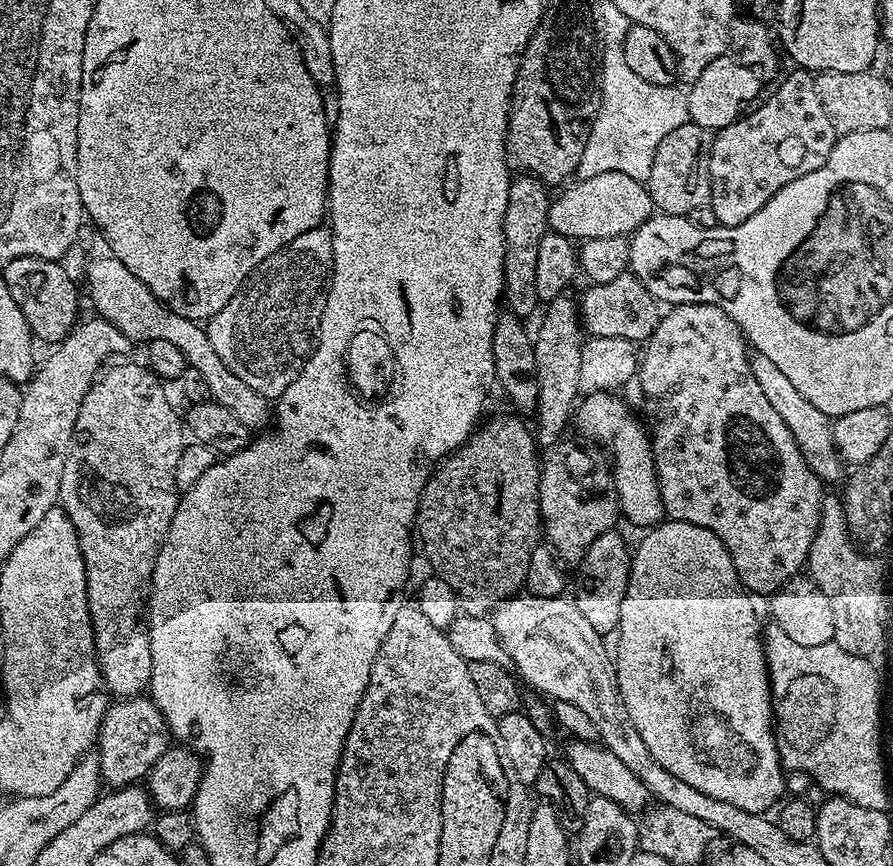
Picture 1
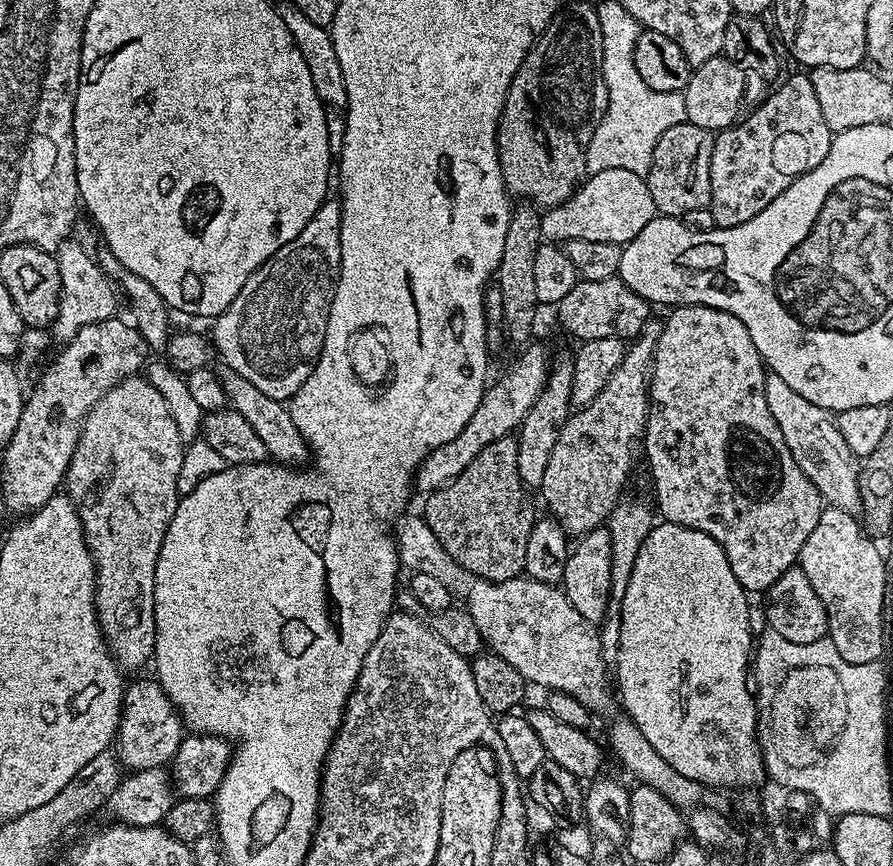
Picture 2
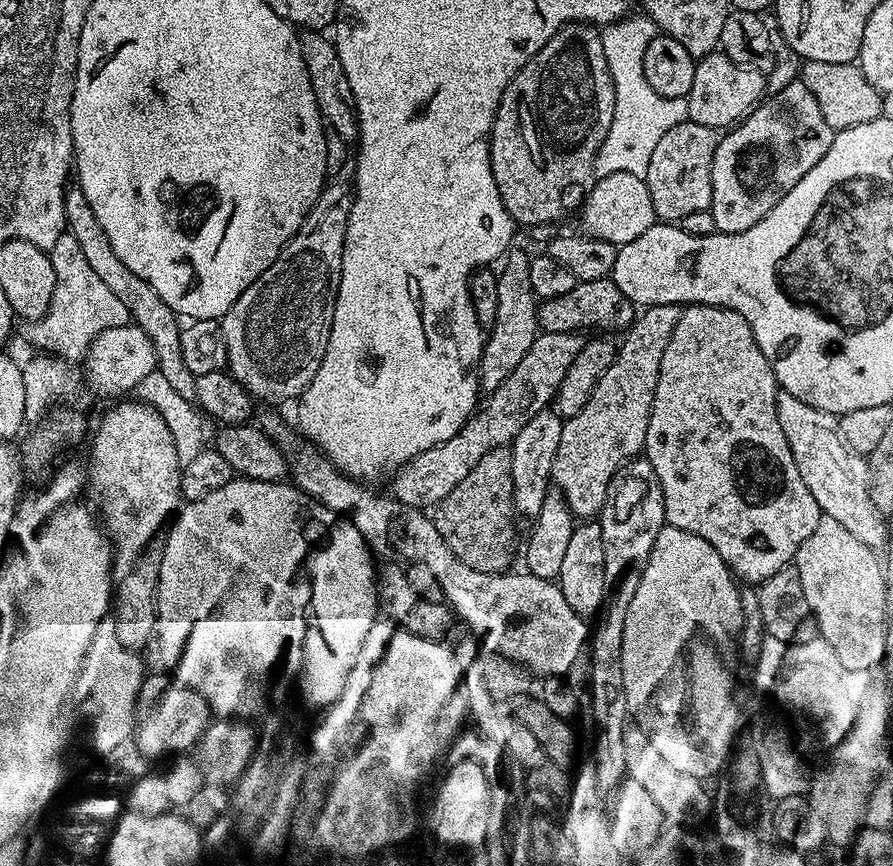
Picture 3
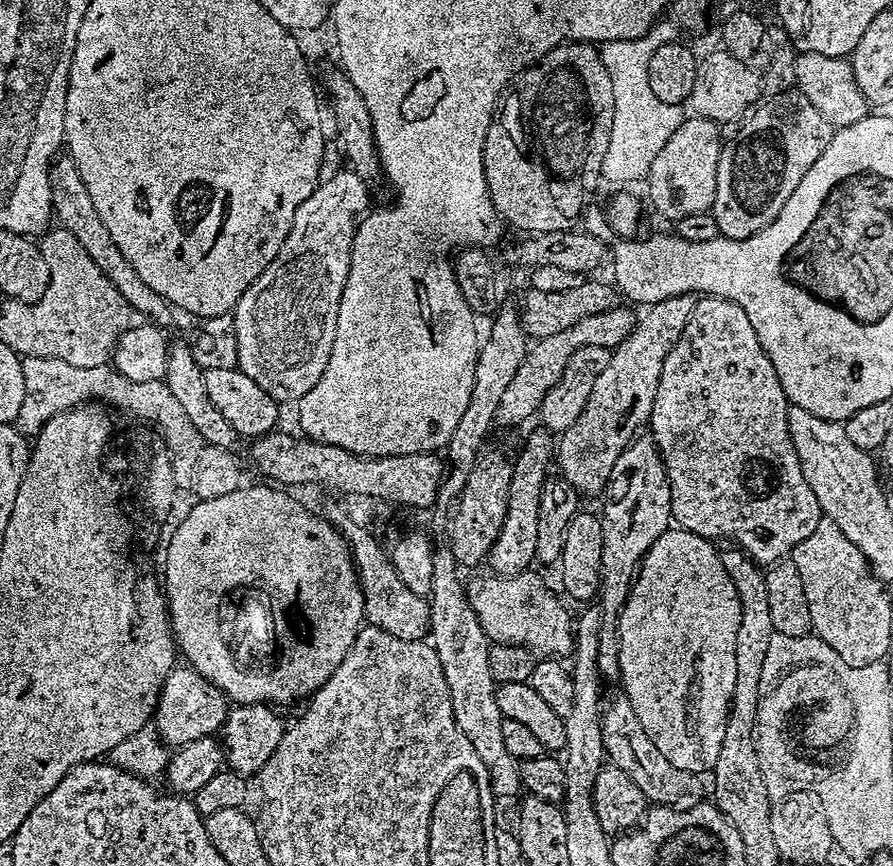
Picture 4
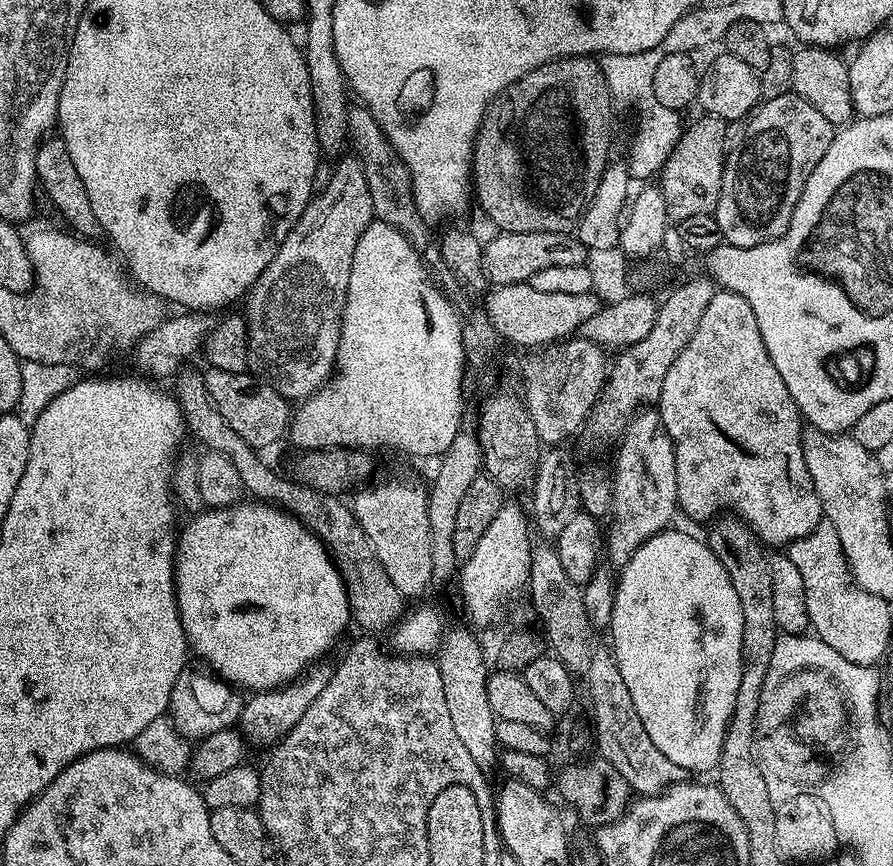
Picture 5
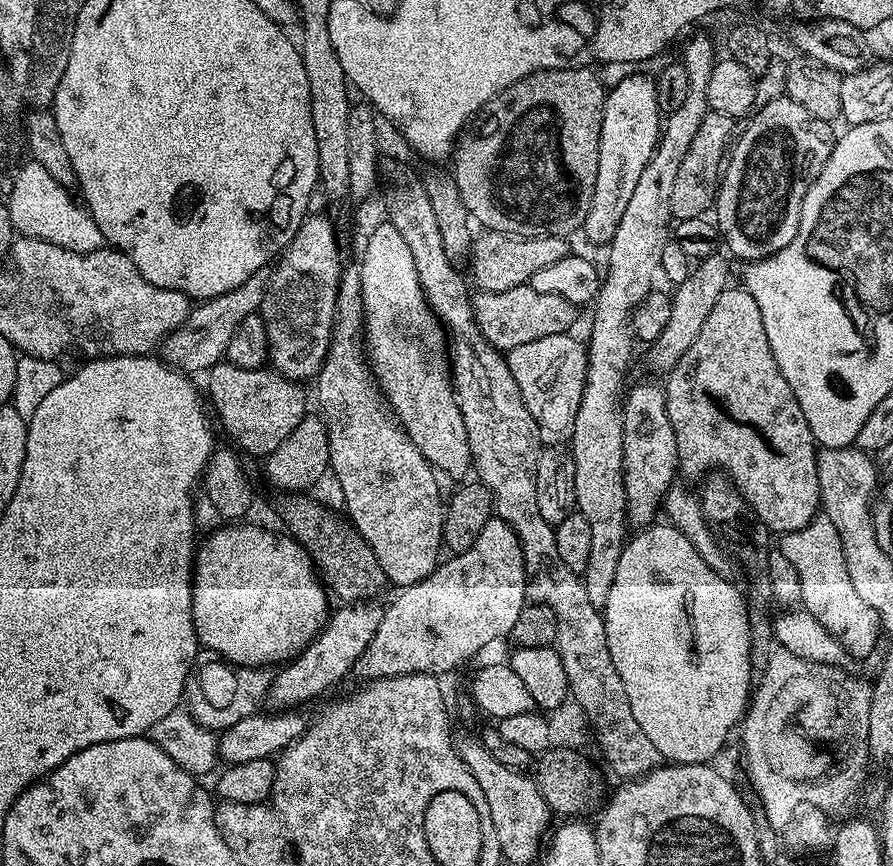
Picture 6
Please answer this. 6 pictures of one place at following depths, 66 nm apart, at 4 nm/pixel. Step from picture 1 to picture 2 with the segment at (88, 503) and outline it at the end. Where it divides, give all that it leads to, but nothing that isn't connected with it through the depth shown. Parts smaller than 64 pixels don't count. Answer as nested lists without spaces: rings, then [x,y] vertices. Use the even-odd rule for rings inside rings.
[[[143,375],[119,380],[88,411],[78,438],[78,446],[70,458],[66,477],[66,495],[76,507],[84,540],[96,567],[96,617],[108,652],[121,669],[140,668],[153,659],[156,651],[154,622],[154,578],[158,554],[170,518],[178,503],[176,483],[178,466],[182,466],[185,445],[170,408],[162,394]]]

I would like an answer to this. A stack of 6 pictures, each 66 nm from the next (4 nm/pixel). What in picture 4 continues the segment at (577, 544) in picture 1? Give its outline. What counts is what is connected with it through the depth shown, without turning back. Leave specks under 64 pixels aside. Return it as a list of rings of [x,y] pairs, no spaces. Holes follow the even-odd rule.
[[[675,296],[647,305],[639,313],[634,330],[617,348],[598,374],[582,414],[574,418],[574,426],[559,433],[554,460],[559,475],[567,478],[581,497],[598,497],[608,487],[608,479],[618,456],[629,443],[641,435],[640,427],[647,425],[654,410],[654,394],[658,394],[658,378],[662,378],[662,362],[674,350],[674,342],[682,338],[690,314],[694,314],[697,297]],[[644,312],[644,313],[643,313]],[[560,464],[560,468],[559,468]]]

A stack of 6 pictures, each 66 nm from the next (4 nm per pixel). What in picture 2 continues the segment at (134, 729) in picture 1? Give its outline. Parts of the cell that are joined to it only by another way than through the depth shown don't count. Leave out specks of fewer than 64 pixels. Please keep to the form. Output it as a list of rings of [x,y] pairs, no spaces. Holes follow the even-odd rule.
[[[155,679],[136,680],[124,689],[124,705],[120,711],[120,729],[115,743],[120,744],[118,760],[125,769],[137,772],[171,765],[178,746],[186,735],[186,725],[173,707],[168,695]]]

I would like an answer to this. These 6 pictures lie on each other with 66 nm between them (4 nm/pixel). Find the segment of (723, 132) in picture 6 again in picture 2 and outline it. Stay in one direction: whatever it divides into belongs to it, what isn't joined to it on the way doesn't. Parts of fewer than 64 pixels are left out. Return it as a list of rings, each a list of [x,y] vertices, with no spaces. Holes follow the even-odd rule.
[[[687,122],[670,126],[670,130],[658,138],[646,181],[659,215],[683,218],[690,210],[711,205],[710,158],[714,154],[715,141],[713,132]]]

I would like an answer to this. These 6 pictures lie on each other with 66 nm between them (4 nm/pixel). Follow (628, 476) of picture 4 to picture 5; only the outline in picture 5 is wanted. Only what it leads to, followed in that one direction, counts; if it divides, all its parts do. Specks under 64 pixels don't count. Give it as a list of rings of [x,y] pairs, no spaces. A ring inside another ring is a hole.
[[[644,408],[636,413],[619,439],[619,444],[612,465],[612,510],[608,516],[610,526],[608,528],[607,525],[604,536],[607,563],[615,566],[630,562],[643,542],[665,531],[678,512],[673,444],[659,411]]]

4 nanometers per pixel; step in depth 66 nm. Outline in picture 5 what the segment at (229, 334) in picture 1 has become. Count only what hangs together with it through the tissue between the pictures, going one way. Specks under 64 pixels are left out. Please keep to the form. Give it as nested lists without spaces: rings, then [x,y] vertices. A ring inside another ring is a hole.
[[[348,154],[340,165],[337,163],[333,167],[332,177],[323,192],[313,195],[308,201],[278,254],[274,254],[270,266],[266,266],[247,293],[248,362],[251,371],[275,386],[289,402],[307,400],[333,375],[354,250],[358,246],[358,238],[362,238],[373,219],[370,186],[366,186],[364,167],[355,155]]]

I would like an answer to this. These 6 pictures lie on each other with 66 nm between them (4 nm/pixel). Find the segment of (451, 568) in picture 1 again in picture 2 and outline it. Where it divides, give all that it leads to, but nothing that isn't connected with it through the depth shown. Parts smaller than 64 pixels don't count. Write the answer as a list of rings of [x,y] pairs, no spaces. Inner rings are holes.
[[[503,436],[490,442],[490,446],[486,446],[486,450],[482,450],[482,454],[478,454],[478,458],[474,458],[474,462],[470,462],[462,474],[458,474],[454,483],[431,493],[425,499],[428,501],[424,504],[422,515],[442,544],[442,550],[446,550],[446,554],[450,554],[458,566],[465,568],[471,576],[480,576],[497,584],[503,580],[517,579],[524,572],[526,542],[538,519],[528,496],[529,489],[524,487],[518,474],[518,443],[512,436]]]

